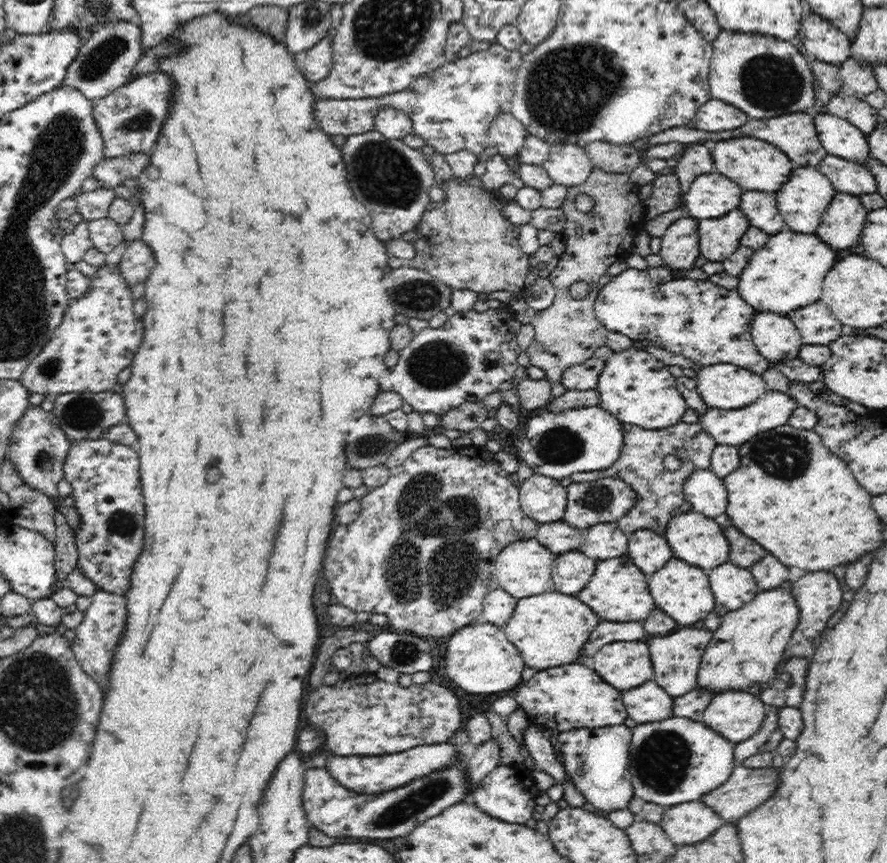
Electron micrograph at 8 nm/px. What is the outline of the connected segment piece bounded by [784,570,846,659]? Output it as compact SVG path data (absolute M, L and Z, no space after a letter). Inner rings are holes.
M818 570L802 576L798 581L790 582L791 591L800 609L800 618L795 631L790 637L790 644L784 652L786 658L811 658L820 647L823 632L828 630L826 624L840 608L842 594L846 591L832 571Z

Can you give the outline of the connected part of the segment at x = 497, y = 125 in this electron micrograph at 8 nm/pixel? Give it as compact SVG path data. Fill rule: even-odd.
M502 113L489 126L489 146L503 157L516 157L527 137L525 126L511 113Z

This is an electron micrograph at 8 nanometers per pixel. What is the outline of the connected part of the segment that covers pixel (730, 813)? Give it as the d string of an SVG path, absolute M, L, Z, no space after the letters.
M736 764L732 776L726 780L719 788L704 794L700 802L709 806L714 812L718 813L723 820L740 820L760 806L764 800L768 800L772 793L779 786L780 770L774 767L748 768L742 764Z

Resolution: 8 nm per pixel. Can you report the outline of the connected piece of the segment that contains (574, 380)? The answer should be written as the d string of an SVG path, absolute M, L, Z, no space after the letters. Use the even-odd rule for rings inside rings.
M594 356L583 364L567 368L560 376L558 383L564 385L566 390L587 391L595 389L602 368L604 368L604 361Z

